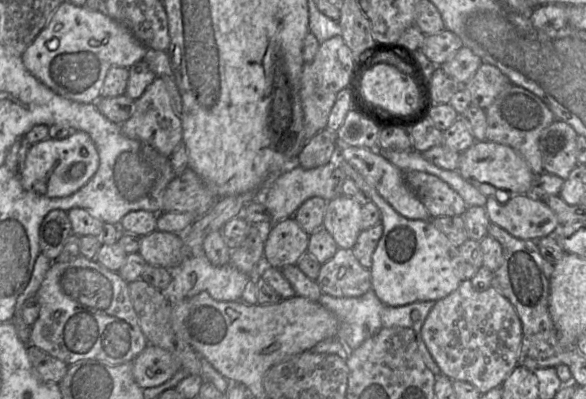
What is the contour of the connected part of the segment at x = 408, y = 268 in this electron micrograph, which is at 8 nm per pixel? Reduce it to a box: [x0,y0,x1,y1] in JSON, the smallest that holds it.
[338,153,462,306]

